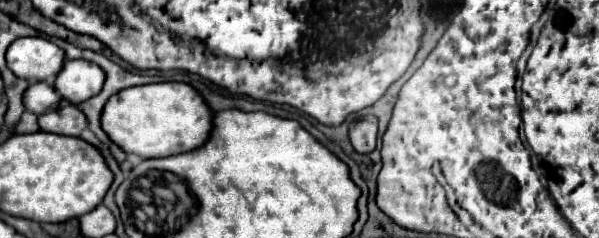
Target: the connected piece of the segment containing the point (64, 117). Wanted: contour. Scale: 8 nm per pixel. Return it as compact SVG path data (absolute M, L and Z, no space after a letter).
M66 106L66 108L52 110L48 114L40 114L38 126L40 126L40 130L52 132L52 134L80 136L80 132L88 126L88 122L76 106Z

